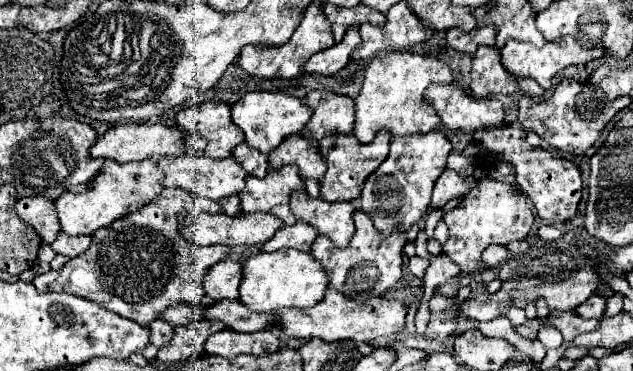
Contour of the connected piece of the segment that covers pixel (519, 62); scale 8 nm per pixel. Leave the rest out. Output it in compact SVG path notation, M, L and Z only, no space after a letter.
M508 40L506 46L500 50L502 66L512 72L514 76L530 76L534 78L544 90L552 86L552 78L560 72L560 50L568 56L568 60L580 62L584 50L574 40L558 40L546 42L542 48L536 48L526 42Z

